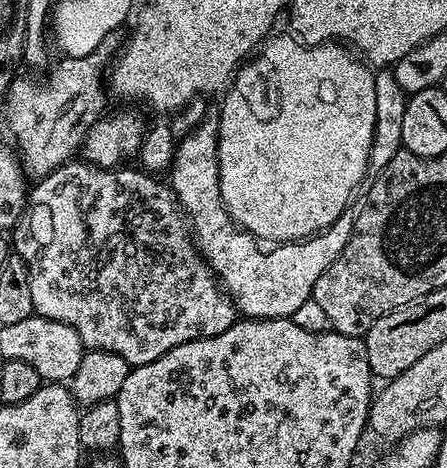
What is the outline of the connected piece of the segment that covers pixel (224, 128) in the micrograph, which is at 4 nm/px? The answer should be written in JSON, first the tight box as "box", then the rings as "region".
{"box":[218,35,378,243],"region":[[[272,35],[267,38],[259,46],[258,52],[251,59],[244,62],[239,69],[236,70],[226,92],[223,94],[224,102],[220,105],[220,117],[218,116],[218,185],[222,191],[222,203],[226,207],[226,211],[232,216],[235,225],[239,225],[245,233],[252,234],[253,237],[264,243],[291,243],[293,241],[302,241],[306,237],[315,237],[317,233],[321,233],[323,229],[329,229],[331,225],[335,225],[337,221],[345,216],[344,208],[352,201],[352,192],[365,184],[364,177],[368,173],[368,160],[370,159],[370,149],[372,140],[374,139],[374,129],[376,127],[376,112],[378,111],[377,100],[374,99],[374,83],[376,82],[376,73],[351,48],[345,47],[340,43],[316,43],[313,49],[307,49],[304,45],[299,45],[292,37],[276,37]]]}

